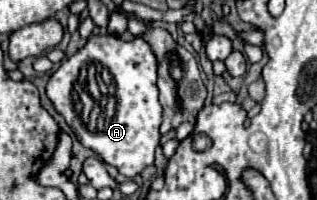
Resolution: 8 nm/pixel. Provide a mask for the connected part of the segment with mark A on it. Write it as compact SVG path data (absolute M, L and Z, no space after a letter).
M95 35L89 37L85 47L69 57L49 79L47 97L55 109L65 117L71 131L77 135L81 145L95 151L105 163L115 165L119 173L127 177L139 175L145 167L153 165L155 149L159 145L159 127L163 119L163 107L157 91L157 63L151 55L151 47L143 39L123 41L117 35Z

